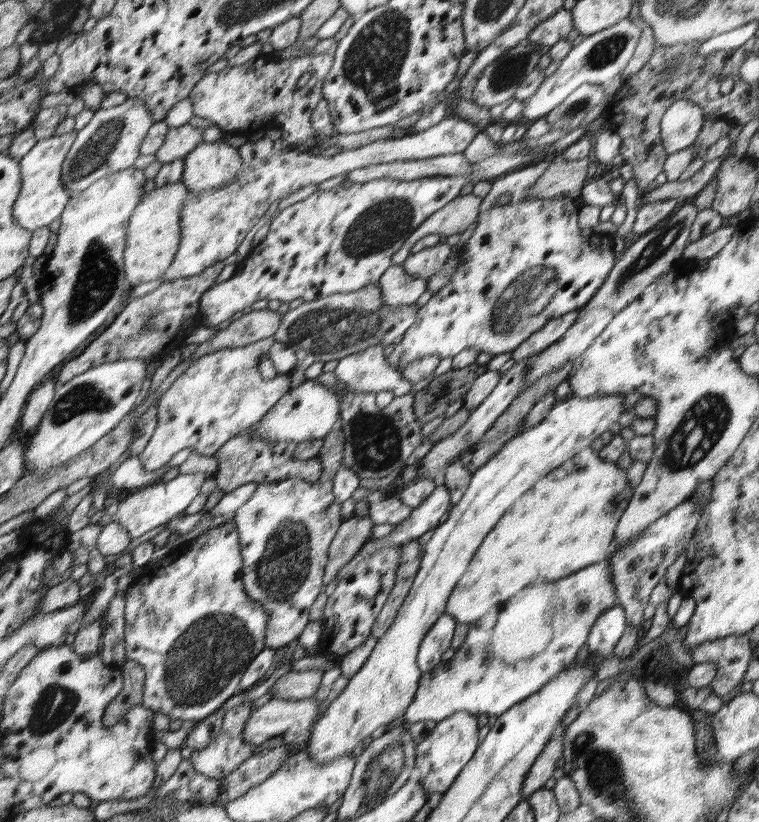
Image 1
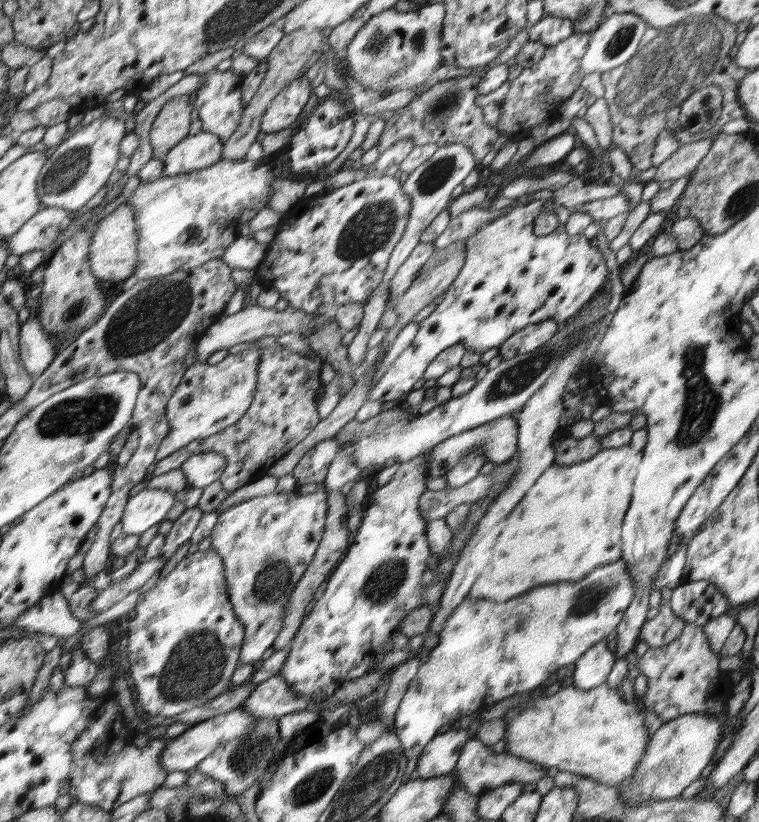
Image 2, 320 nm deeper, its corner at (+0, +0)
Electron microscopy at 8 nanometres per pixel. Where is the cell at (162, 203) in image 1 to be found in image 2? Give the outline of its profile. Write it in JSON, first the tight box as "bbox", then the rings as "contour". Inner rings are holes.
{"bbox":[90,206,138,281],"contour":[[[122,206],[102,219],[94,230],[94,238],[90,242],[90,262],[94,266],[94,274],[104,280],[125,281],[134,272],[137,261],[138,235],[134,232],[133,210],[131,206]]]}

